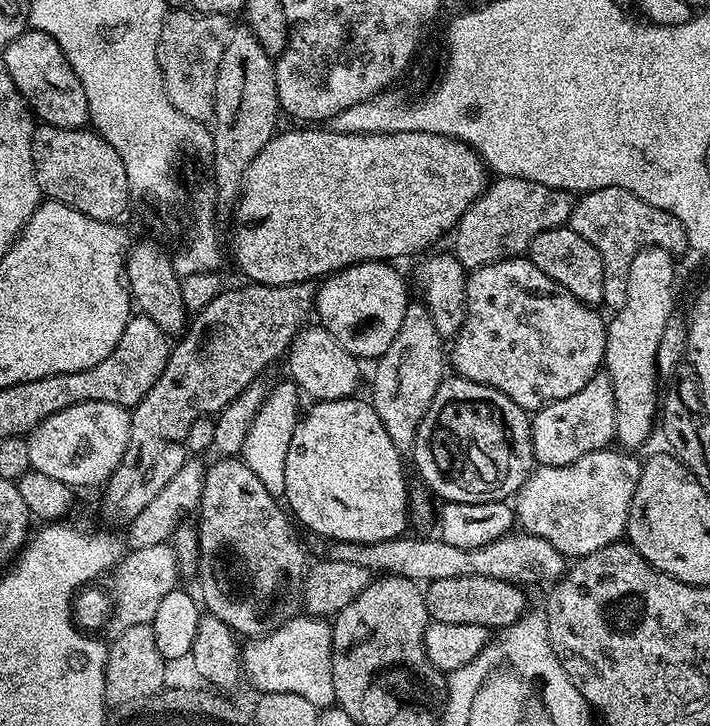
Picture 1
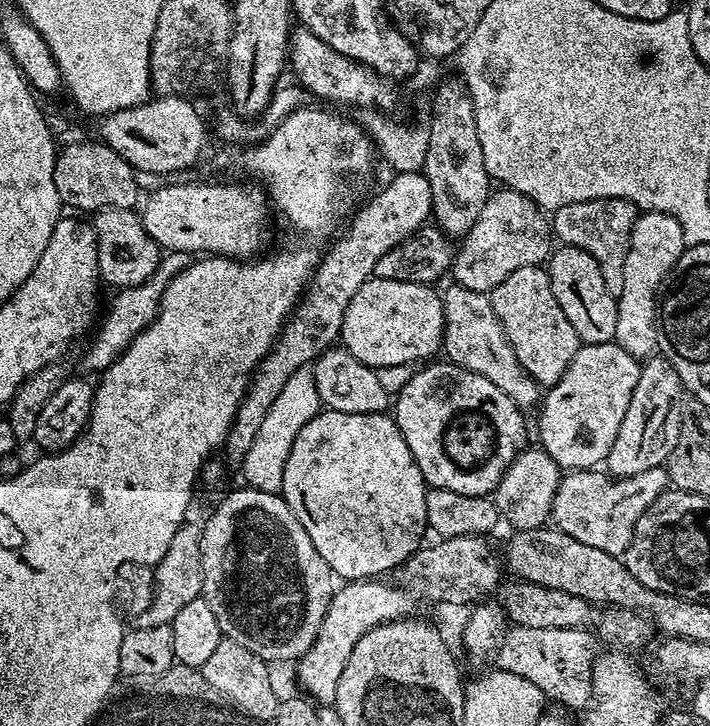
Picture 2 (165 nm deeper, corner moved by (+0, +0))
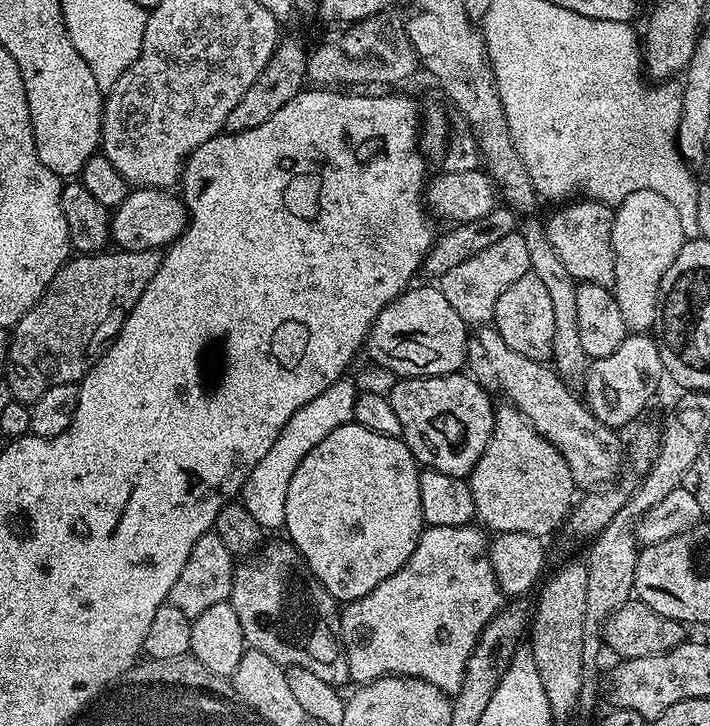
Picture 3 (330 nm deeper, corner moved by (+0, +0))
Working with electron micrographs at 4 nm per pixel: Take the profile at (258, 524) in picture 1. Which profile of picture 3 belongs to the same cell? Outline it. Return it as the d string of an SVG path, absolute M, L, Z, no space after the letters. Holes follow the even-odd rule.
M268 540L259 549L258 554L235 565L230 603L234 606L234 614L238 614L238 622L242 622L242 634L247 647L262 650L262 654L274 658L274 662L281 666L310 670L310 674L322 678L322 682L331 684L337 690L343 689L343 684L349 683L348 658L340 631L341 609L336 599L326 590L326 586L318 582L308 561L294 547L291 540Z

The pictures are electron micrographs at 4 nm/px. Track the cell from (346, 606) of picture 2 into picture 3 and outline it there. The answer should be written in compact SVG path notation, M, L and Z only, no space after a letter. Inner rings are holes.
M472 524L425 527L414 554L410 554L398 571L390 574L386 582L374 586L370 594L343 605L340 631L348 658L349 681L362 685L383 676L413 676L449 694L459 690L466 662L479 642L482 630L506 600L488 557L489 537L483 534Z

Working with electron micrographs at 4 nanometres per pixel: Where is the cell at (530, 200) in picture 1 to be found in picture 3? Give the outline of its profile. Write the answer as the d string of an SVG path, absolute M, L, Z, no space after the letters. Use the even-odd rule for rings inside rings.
M514 231L508 237L499 238L494 245L486 247L478 254L459 262L439 277L440 293L454 306L458 318L462 318L469 326L484 326L492 320L494 306L502 293L506 291L522 274L531 272L530 253L526 251L526 242L520 237L519 231Z

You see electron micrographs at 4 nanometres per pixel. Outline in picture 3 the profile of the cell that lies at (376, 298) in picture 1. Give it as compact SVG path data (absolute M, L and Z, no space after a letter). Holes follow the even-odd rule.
M409 287L380 311L368 332L366 352L372 355L374 363L397 372L395 375L400 378L445 376L461 371L468 359L469 325L458 318L439 287L416 287Z

